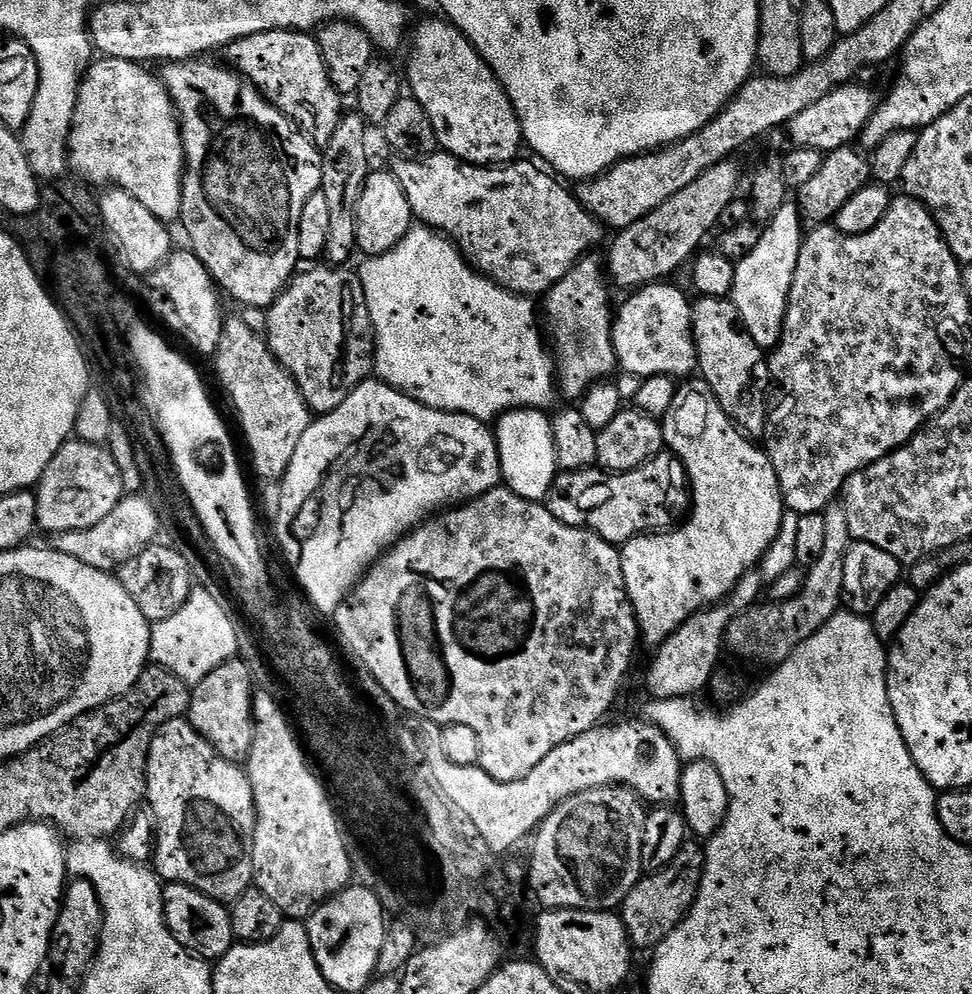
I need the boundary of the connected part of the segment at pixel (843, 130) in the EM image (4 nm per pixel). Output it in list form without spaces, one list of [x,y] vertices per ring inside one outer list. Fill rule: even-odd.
[[[853,82],[844,84],[838,90],[826,94],[814,106],[802,110],[798,118],[794,118],[786,125],[786,133],[797,148],[809,148],[821,154],[827,154],[839,148],[849,147],[859,137],[860,132],[870,122],[878,103],[878,96],[875,96],[871,87]]]

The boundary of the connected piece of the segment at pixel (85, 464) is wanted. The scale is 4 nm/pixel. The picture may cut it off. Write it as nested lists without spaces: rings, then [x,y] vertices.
[[[72,438],[54,454],[50,466],[42,474],[36,493],[36,522],[39,531],[47,534],[69,532],[70,530],[88,530],[90,526],[98,526],[114,506],[125,496],[122,474],[118,466],[114,466],[114,458],[109,454],[107,447],[98,444],[87,444]]]

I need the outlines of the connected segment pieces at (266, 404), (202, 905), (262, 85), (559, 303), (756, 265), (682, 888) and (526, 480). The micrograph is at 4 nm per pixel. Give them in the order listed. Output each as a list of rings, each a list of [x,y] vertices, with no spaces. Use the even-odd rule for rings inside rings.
[[[244,320],[224,321],[224,337],[220,350],[214,357],[216,372],[240,415],[240,428],[244,431],[244,440],[248,443],[248,452],[252,455],[252,464],[264,482],[283,481],[286,470],[290,466],[290,458],[294,458],[294,450],[298,450],[298,442],[302,442],[302,434],[306,434],[314,416],[308,410],[308,403],[302,398],[294,378],[276,361],[276,356],[268,348],[268,341],[260,336]]]
[[[165,883],[162,891],[166,926],[170,930],[170,934],[174,934],[177,942],[193,956],[215,962],[224,957],[233,944],[237,943],[232,925],[232,914],[227,903],[210,898],[185,884]]]
[[[263,32],[254,34],[250,38],[235,40],[226,49],[227,63],[255,88],[259,88],[262,95],[268,99],[269,104],[287,116],[301,132],[312,137],[316,142],[327,142],[338,130],[342,109],[342,97],[332,85],[330,74],[326,70],[326,62],[320,53],[320,44],[315,35],[306,32]]]
[[[589,254],[584,257],[584,259],[580,260],[578,263],[569,270],[569,272],[564,275],[560,281],[556,283],[555,286],[552,287],[551,290],[543,297],[542,303],[544,303],[544,308],[542,304],[542,320],[546,325],[546,336],[550,341],[551,351],[554,353],[554,363],[556,365],[556,375],[558,377],[558,392],[561,397],[565,396],[565,401],[568,402],[576,402],[587,394],[595,384],[599,384],[601,382],[607,381],[609,379],[608,376],[612,371],[617,371],[618,365],[616,362],[616,350],[614,348],[614,342],[612,341],[612,321],[614,319],[614,308],[611,308],[608,305],[608,288],[610,289],[610,280],[606,275],[605,265],[602,263],[601,257],[600,260],[596,257],[596,254]]]
[[[792,202],[784,204],[782,210],[774,214],[774,222],[770,222],[766,234],[762,234],[762,242],[758,242],[758,246],[754,246],[754,250],[750,250],[750,254],[746,254],[746,258],[736,264],[730,299],[738,314],[742,314],[742,322],[747,326],[748,333],[765,350],[775,348],[782,338],[784,319],[788,313],[790,286],[805,235],[799,207]]]
[[[700,842],[684,843],[662,870],[641,875],[640,881],[632,887],[622,905],[622,919],[633,949],[655,950],[684,921],[702,886],[706,866],[704,849],[705,845]]]
[[[515,408],[495,421],[494,435],[503,483],[522,498],[547,501],[550,486],[558,475],[551,419],[539,408]]]

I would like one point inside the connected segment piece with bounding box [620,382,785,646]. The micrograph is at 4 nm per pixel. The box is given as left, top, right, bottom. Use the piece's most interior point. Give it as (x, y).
(737, 507)

